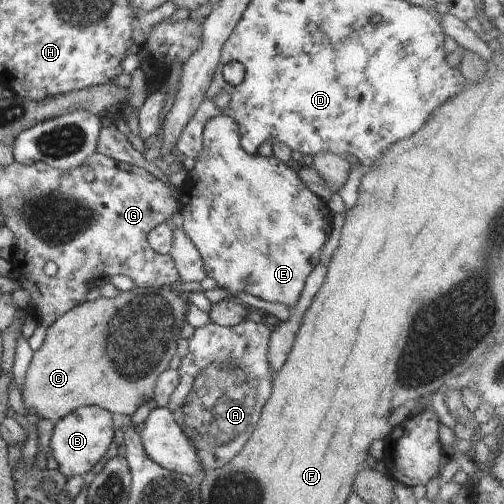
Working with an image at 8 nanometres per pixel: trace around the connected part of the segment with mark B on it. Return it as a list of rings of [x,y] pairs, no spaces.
[[[99,407],[78,408],[54,425],[50,452],[58,463],[57,470],[66,478],[86,475],[90,470],[98,469],[110,444],[119,438],[118,432],[113,430],[111,414]]]

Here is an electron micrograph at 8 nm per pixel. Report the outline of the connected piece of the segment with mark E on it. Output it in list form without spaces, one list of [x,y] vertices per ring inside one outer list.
[[[217,115],[201,131],[202,143],[199,156],[195,159],[194,168],[188,172],[184,184],[180,186],[180,197],[178,200],[178,211],[184,216],[184,232],[187,238],[194,244],[196,250],[201,255],[205,274],[213,278],[218,287],[225,288],[230,295],[236,291],[243,291],[265,301],[279,302],[290,309],[297,304],[302,288],[306,283],[308,274],[320,263],[319,258],[325,242],[329,239],[332,231],[332,215],[326,202],[317,198],[303,183],[292,168],[288,168],[284,162],[277,160],[274,156],[265,158],[257,154],[247,154],[240,143],[240,128],[234,120],[225,115]]]

